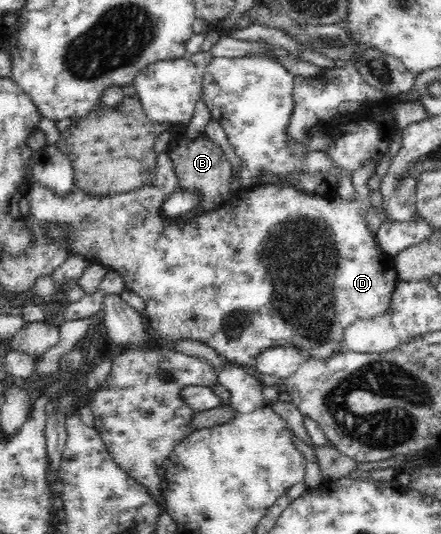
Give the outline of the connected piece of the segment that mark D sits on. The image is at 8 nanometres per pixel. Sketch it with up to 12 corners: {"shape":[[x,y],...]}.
{"shape":[[178,183],[29,218],[116,270],[161,342],[259,374],[343,351],[399,282],[354,201],[257,185],[187,222]]}

